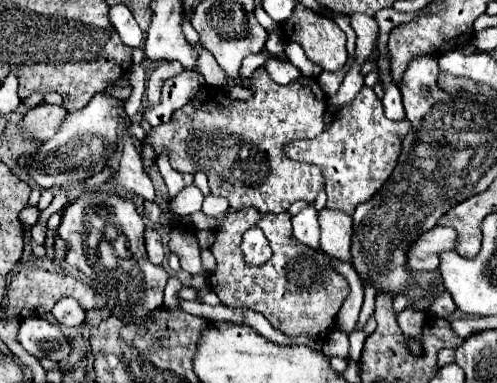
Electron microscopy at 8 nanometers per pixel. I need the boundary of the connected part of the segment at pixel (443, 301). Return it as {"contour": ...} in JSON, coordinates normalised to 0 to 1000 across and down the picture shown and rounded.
{"contour":[[[901,760],[877,770],[873,786],[869,786],[869,796],[865,796],[865,817],[877,822],[877,828],[885,828],[885,833],[905,828],[913,812],[918,812],[918,796],[913,796],[913,786],[909,786],[909,775],[905,775]]]}

